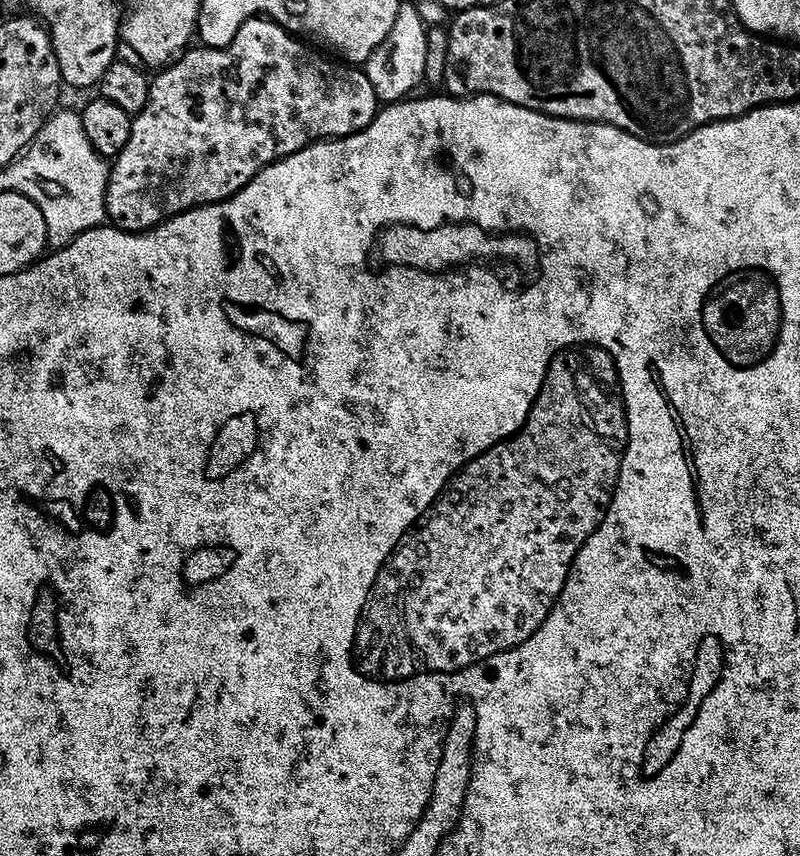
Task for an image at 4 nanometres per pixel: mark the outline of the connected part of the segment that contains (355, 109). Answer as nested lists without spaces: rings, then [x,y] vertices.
[[[253,18],[240,27],[238,34],[225,48],[193,47],[185,51],[171,66],[159,73],[157,80],[151,81],[148,90],[148,101],[143,110],[133,119],[132,136],[127,146],[115,157],[116,165],[112,168],[112,177],[108,180],[108,215],[111,223],[123,228],[129,234],[143,234],[149,228],[163,224],[169,216],[178,212],[186,212],[190,208],[199,208],[202,204],[214,204],[235,196],[245,184],[249,184],[266,164],[294,154],[298,150],[329,138],[343,138],[361,132],[375,118],[378,111],[378,97],[374,86],[370,86],[367,75],[363,71],[343,63],[331,64],[324,56],[319,56],[312,48],[299,44],[297,37],[289,32],[283,24],[267,18]]]

